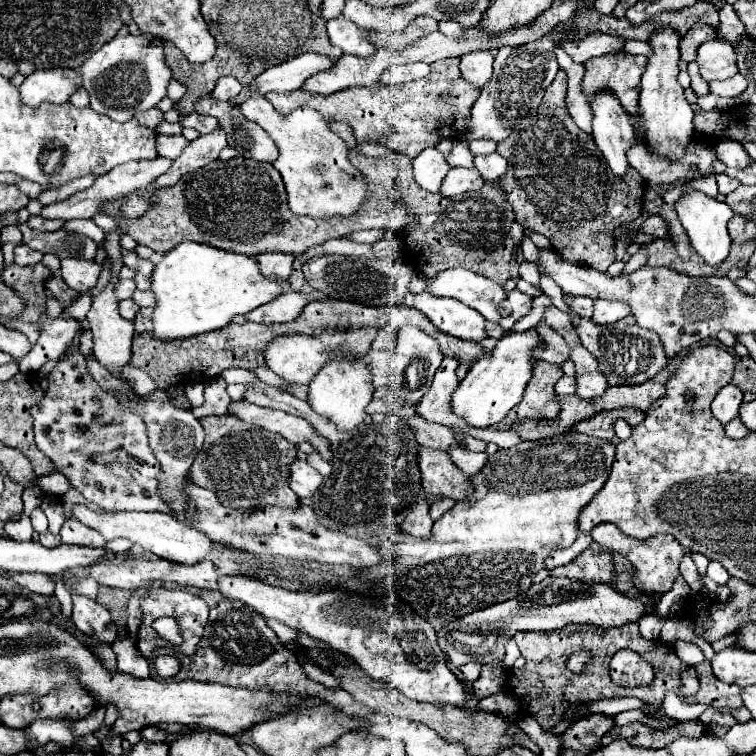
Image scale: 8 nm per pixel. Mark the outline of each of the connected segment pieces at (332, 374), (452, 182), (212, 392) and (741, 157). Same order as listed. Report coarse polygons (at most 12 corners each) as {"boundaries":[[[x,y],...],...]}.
{"boundaries":[[[356,359],[328,361],[306,401],[336,429],[370,421],[374,387]],[[452,167],[440,195],[476,193],[484,179],[476,169]],[[216,377],[206,383],[204,403],[192,407],[198,419],[228,415],[232,399],[226,381]],[[716,143],[718,159],[726,167],[748,167],[750,155],[742,143]]]}

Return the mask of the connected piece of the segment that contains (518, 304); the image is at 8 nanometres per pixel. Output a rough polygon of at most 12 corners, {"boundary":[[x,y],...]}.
{"boundary":[[518,289],[508,293],[514,321],[532,309],[532,299]]}

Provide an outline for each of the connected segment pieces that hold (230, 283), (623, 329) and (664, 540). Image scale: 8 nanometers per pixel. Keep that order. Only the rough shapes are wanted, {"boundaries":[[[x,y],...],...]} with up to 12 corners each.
{"boundaries":[[[184,241],[152,271],[152,333],[222,329],[282,289],[252,257]],[[632,315],[584,317],[582,345],[608,385],[640,385],[668,363],[660,337]],[[604,523],[592,539],[636,569],[640,591],[666,593],[684,549],[672,535],[646,541]]]}

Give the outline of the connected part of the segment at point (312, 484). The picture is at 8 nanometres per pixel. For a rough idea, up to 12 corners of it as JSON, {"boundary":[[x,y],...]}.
{"boundary":[[306,461],[290,465],[290,489],[300,499],[312,497],[322,475]]}

